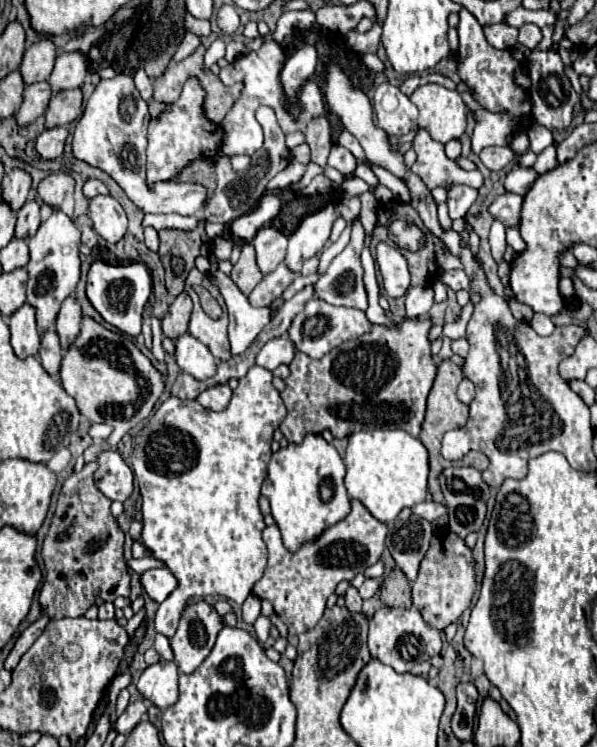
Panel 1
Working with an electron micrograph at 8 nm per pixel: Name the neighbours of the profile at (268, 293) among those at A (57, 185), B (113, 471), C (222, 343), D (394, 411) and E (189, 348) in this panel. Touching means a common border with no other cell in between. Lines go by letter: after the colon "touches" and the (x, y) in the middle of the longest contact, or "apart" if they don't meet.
A: apart
B: apart
C: apart
D: apart
E: apart

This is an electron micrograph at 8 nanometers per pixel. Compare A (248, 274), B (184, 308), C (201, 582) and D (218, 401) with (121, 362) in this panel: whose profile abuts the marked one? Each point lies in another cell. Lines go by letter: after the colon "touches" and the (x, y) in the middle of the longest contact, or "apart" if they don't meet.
A: apart
B: apart
C: touches (145, 421)
D: apart

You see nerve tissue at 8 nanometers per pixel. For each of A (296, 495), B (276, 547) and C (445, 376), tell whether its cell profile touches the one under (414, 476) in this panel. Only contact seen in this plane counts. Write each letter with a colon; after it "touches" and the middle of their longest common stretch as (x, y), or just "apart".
A: touches (343, 479)
B: touches (369, 511)
C: touches (428, 464)

